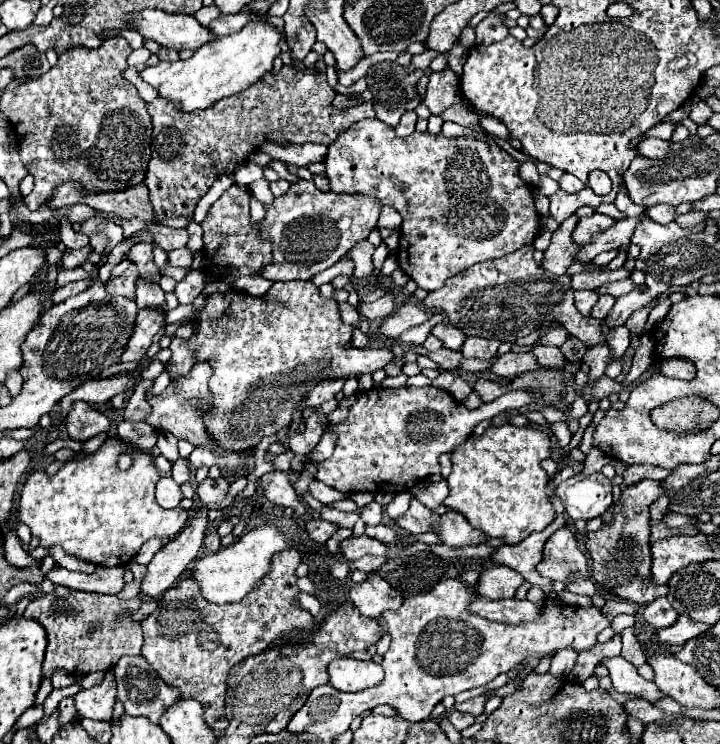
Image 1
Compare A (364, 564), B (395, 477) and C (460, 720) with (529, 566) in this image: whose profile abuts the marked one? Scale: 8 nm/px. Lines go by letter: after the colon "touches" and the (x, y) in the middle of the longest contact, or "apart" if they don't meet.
A: apart
B: apart
C: apart

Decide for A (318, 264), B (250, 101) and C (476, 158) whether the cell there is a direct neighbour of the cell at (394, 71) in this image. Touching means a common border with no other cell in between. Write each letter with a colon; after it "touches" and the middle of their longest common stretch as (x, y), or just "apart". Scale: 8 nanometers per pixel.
A: apart
B: touches (373, 108)
C: touches (385, 122)

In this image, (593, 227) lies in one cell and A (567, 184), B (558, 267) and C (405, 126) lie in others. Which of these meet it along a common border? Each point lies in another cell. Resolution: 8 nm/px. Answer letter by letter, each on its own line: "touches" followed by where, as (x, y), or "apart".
A: apart
B: touches (572, 235)
C: apart

